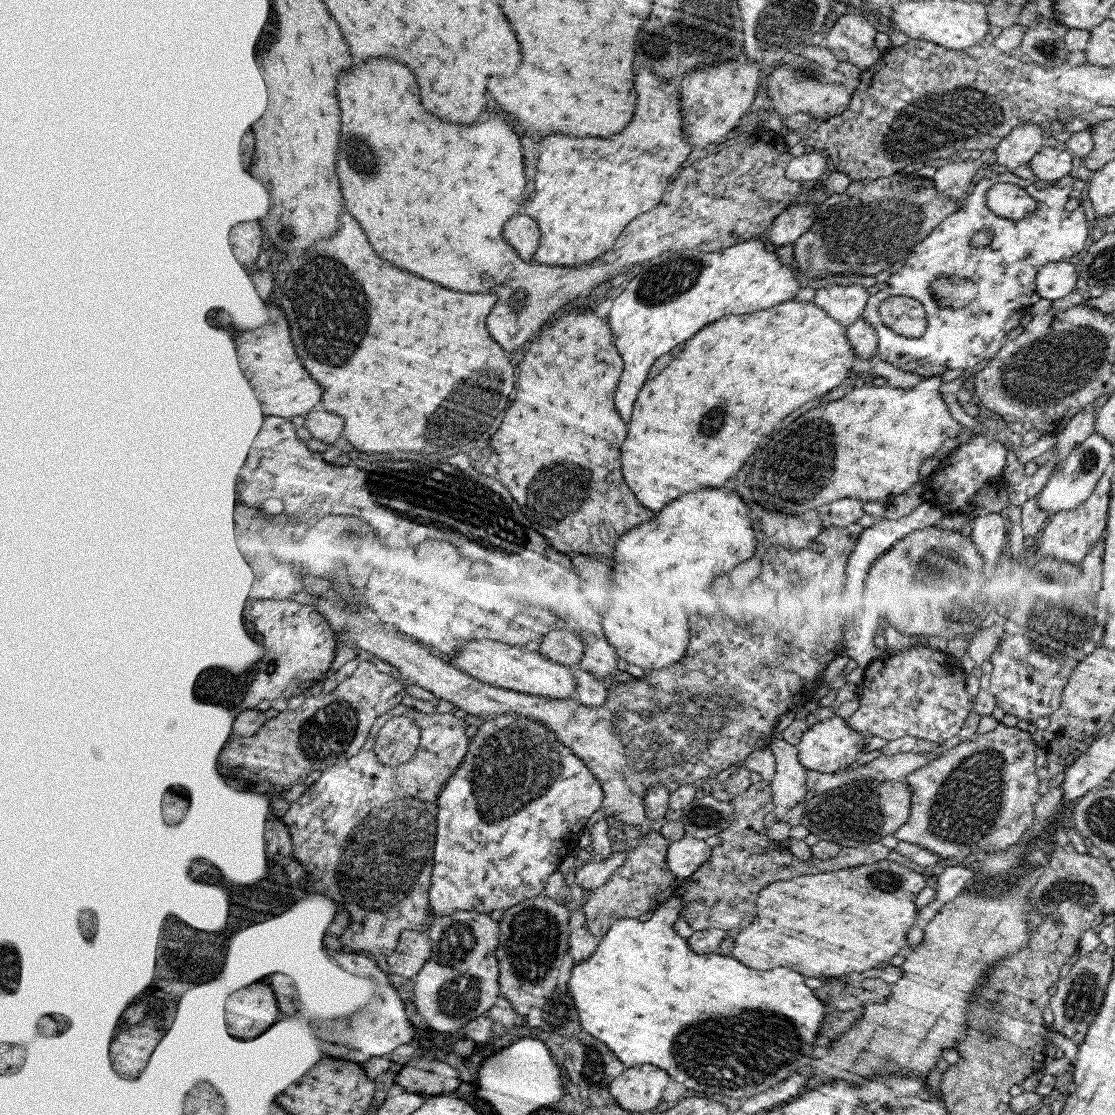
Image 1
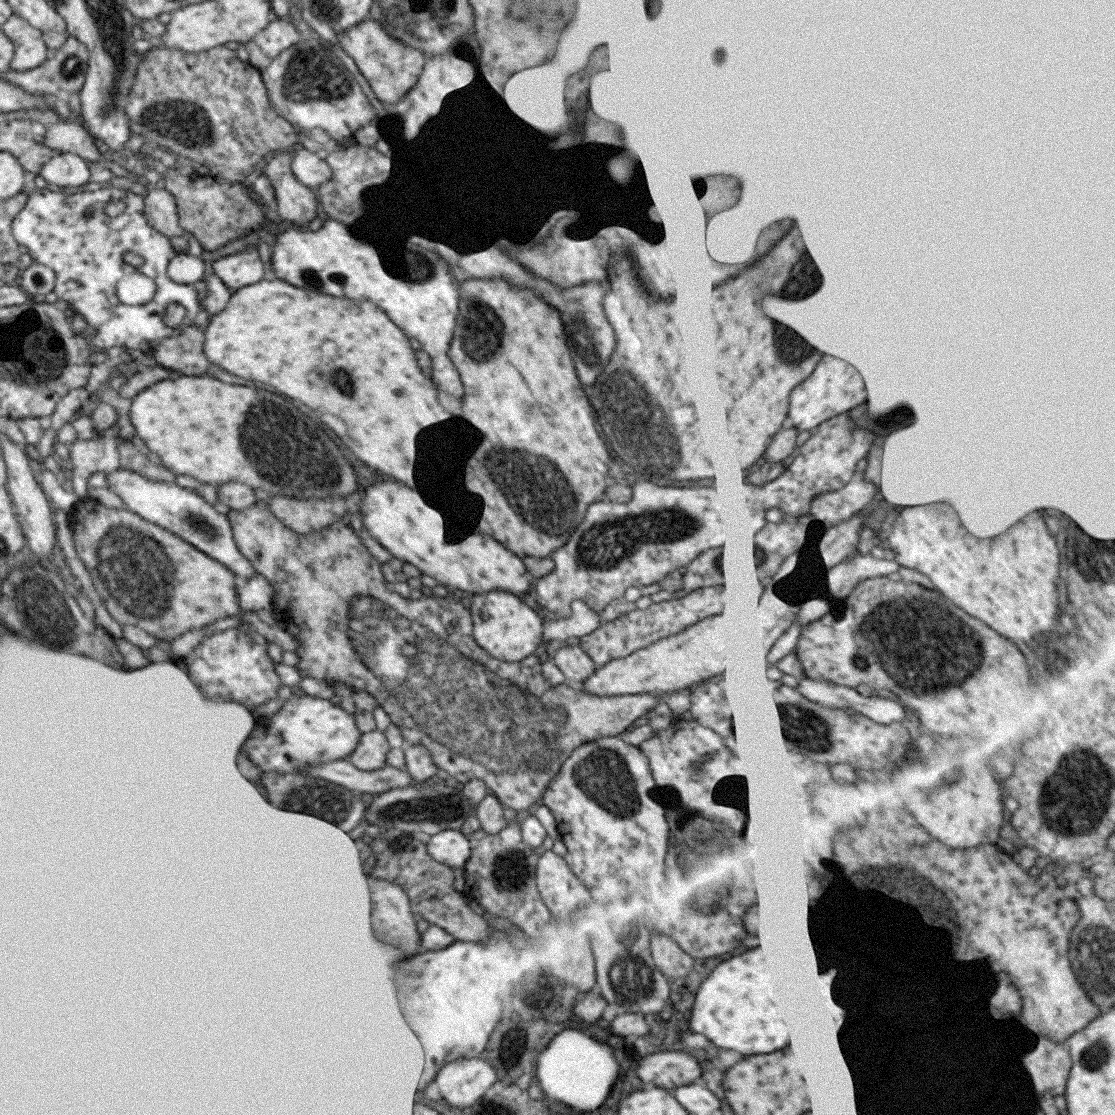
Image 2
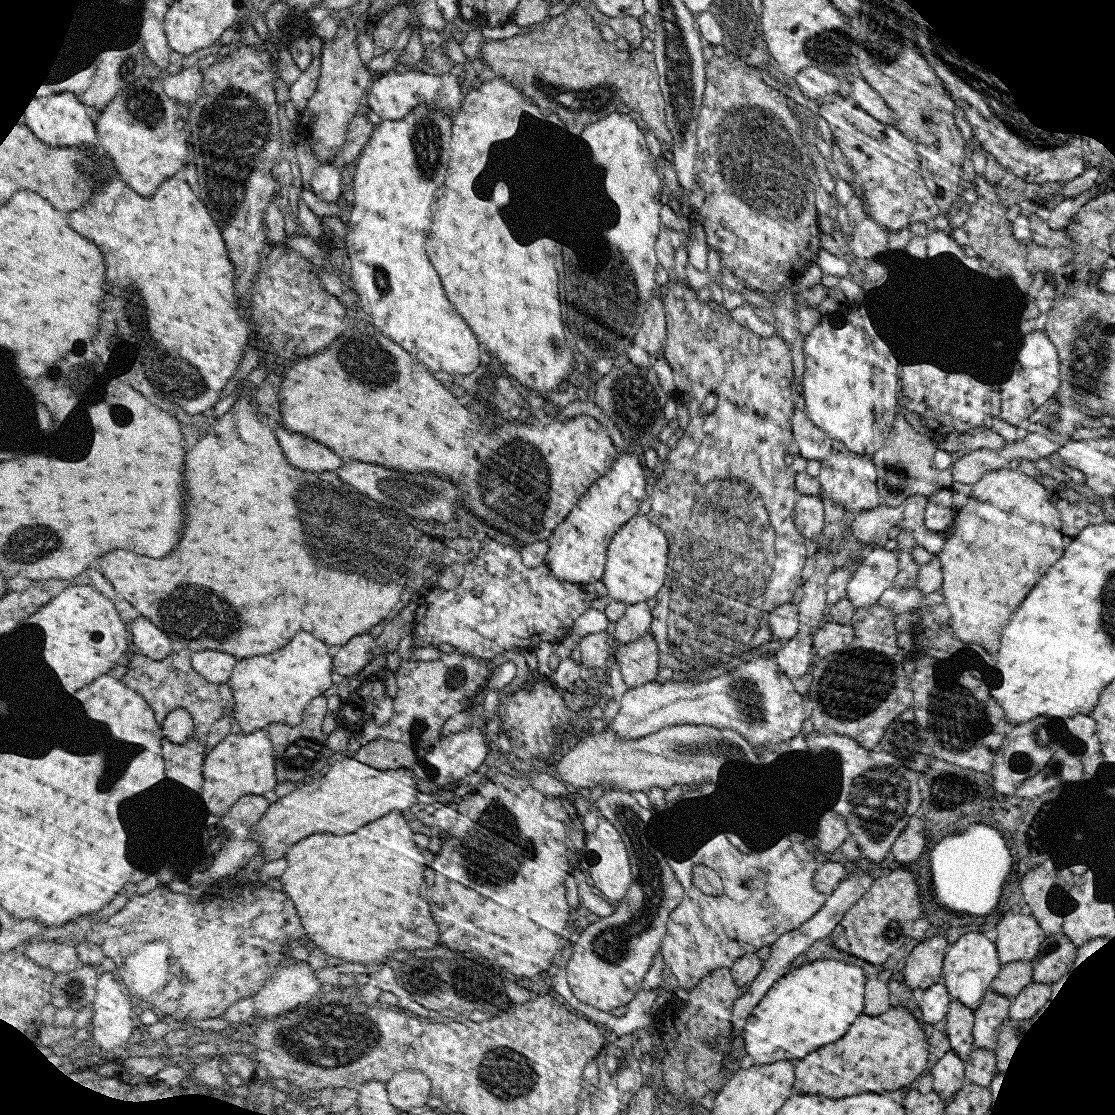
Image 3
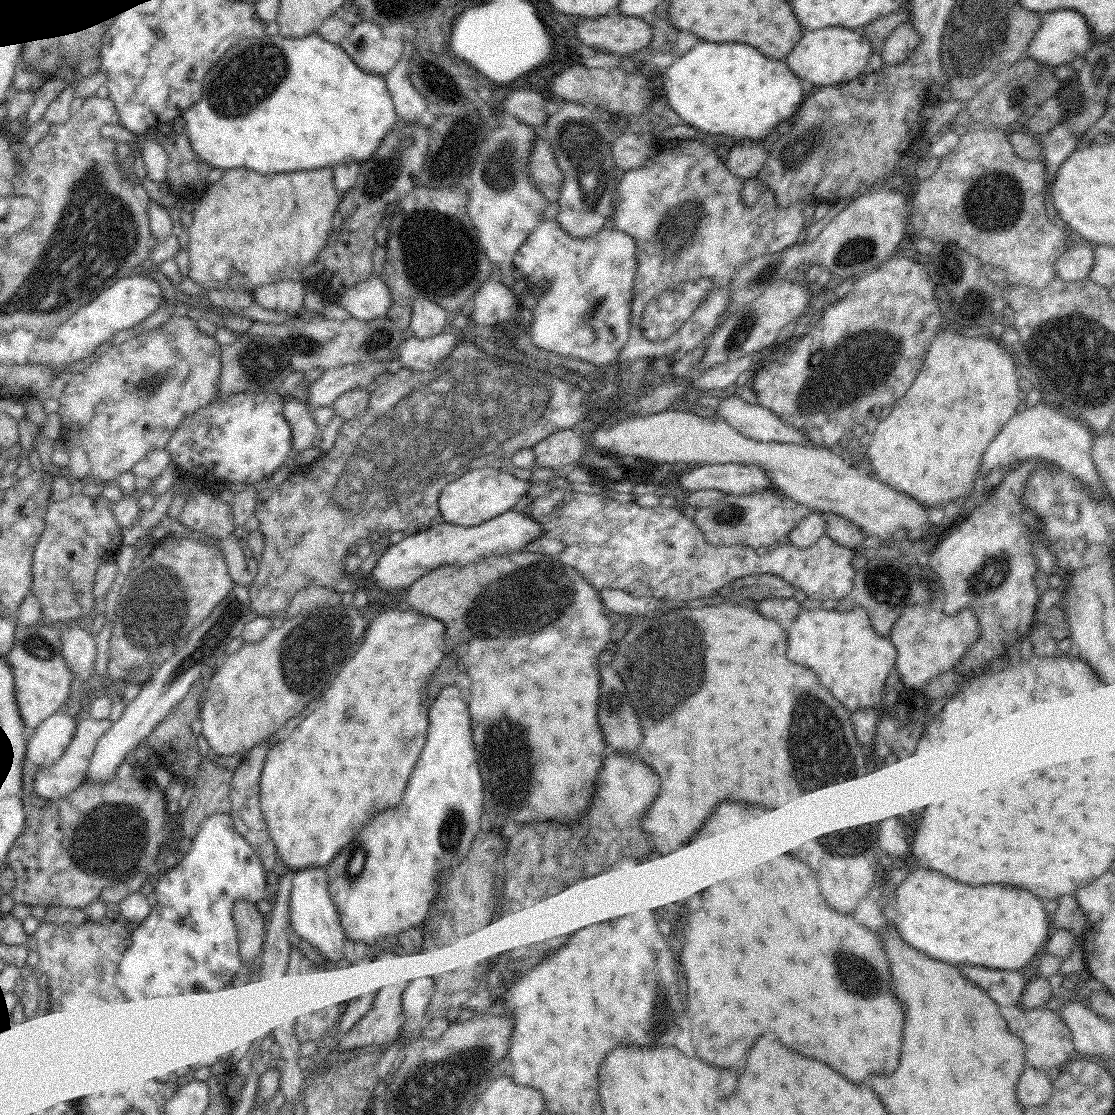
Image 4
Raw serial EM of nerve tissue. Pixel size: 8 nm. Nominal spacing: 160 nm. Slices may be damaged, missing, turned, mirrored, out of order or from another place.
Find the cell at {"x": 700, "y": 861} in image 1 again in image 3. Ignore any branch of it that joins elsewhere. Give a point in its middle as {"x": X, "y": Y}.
{"x": 867, "y": 585}

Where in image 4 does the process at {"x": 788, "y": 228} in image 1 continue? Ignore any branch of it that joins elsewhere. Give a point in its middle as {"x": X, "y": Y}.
{"x": 383, "y": 1021}

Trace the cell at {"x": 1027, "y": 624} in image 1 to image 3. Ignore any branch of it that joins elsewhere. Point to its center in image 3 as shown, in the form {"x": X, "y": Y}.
{"x": 883, "y": 158}

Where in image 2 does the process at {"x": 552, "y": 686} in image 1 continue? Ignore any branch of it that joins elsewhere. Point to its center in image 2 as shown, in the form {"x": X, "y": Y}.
{"x": 704, "y": 649}

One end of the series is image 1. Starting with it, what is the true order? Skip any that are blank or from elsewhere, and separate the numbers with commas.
1, 2, 4, 3

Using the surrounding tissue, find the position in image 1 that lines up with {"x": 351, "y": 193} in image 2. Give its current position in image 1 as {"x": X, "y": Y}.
{"x": 745, "y": 198}

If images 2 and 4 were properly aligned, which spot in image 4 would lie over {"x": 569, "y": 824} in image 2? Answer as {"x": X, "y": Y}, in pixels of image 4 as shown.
{"x": 519, "y": 297}

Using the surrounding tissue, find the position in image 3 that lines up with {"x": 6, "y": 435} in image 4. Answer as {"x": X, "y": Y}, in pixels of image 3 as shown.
{"x": 1002, "y": 210}

